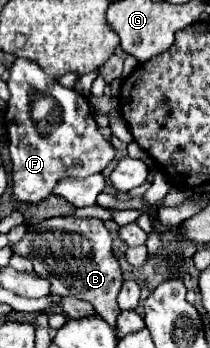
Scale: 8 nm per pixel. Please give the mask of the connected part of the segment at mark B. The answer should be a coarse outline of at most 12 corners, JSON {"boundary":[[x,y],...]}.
{"boundary":[[102,220],[28,228],[16,254],[116,328],[122,270]]}

